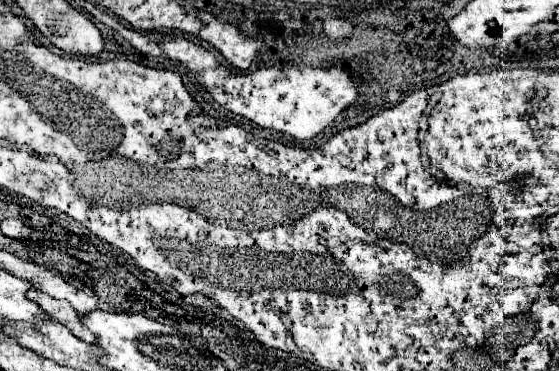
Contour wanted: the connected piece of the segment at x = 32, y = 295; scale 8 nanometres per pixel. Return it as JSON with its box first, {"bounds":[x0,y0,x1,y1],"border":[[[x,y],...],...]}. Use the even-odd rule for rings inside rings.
{"bounds":[26,287,94,343],"border":[[[34,287],[26,291],[26,297],[32,303],[36,303],[40,309],[44,309],[52,319],[56,319],[58,323],[62,323],[64,327],[68,327],[68,331],[72,335],[76,335],[78,339],[82,339],[86,343],[94,343],[94,335],[90,335],[90,331],[86,331],[86,327],[82,327],[80,315],[70,307],[70,303],[54,299],[54,297],[46,295],[46,293],[40,293]]]}

